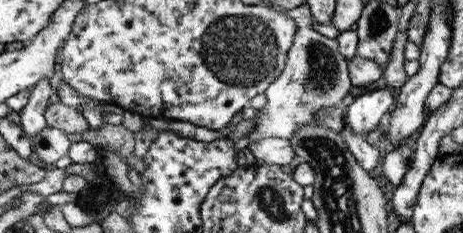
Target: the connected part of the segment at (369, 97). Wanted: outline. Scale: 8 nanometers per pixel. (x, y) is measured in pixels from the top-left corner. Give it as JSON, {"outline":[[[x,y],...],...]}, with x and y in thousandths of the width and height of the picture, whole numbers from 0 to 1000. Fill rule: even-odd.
{"outline":[[[840,378],[810,382],[765,399],[762,438],[749,459],[743,532],[767,571],[788,592],[801,554],[821,536],[827,494],[855,433],[855,403]]]}

